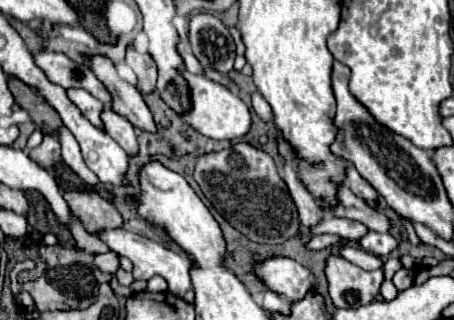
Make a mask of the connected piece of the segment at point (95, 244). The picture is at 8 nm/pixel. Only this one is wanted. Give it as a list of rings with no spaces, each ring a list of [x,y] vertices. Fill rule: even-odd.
[[[72,217],[72,223],[70,223],[70,233],[72,237],[76,239],[76,247],[90,253],[90,255],[96,255],[96,253],[104,253],[104,251],[110,251],[100,239],[96,239],[94,235],[90,235],[78,221],[76,217]]]

